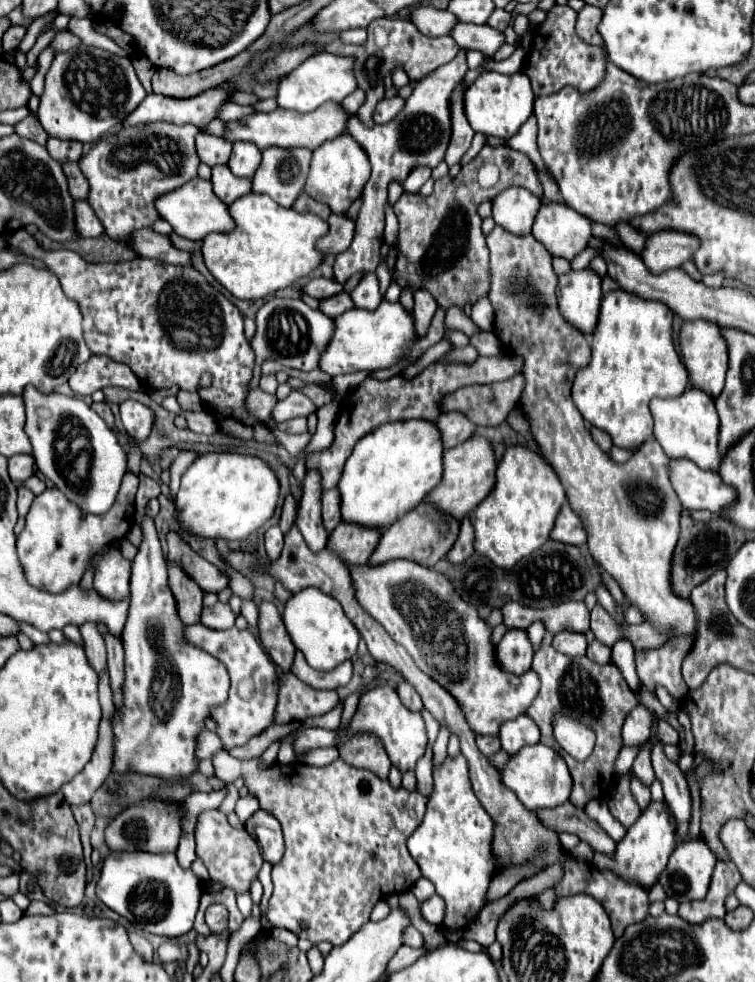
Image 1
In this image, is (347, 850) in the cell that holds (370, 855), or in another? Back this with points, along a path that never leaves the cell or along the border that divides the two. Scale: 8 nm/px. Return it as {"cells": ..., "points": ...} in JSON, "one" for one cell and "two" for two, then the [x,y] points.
{"cells":"one","points":[[356,859]]}

